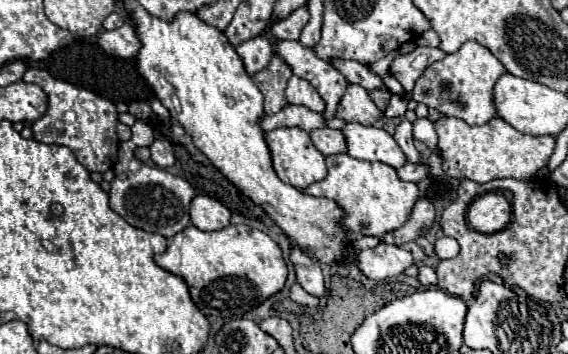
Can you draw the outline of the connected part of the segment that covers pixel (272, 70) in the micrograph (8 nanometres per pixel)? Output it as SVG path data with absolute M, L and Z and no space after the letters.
M275 54L271 58L271 62L265 70L261 70L253 76L253 82L259 86L259 90L265 96L265 114L267 116L277 114L281 108L287 106L285 86L291 76L293 76L291 66L279 54Z

